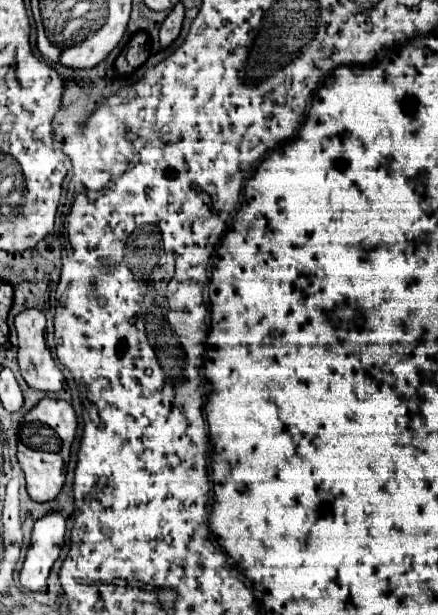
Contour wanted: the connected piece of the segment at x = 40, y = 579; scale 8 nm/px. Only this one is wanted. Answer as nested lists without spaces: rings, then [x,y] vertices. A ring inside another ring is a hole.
[[[51,512],[35,522],[31,532],[31,544],[19,572],[19,582],[23,588],[35,592],[45,586],[49,570],[59,558],[63,536],[65,536],[65,518],[59,512]]]

